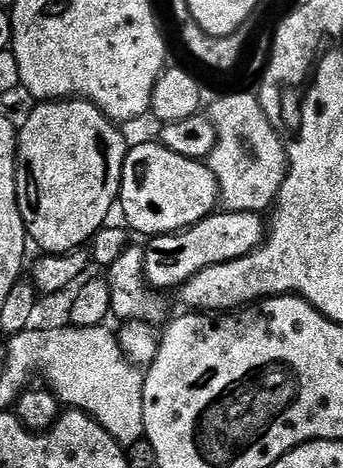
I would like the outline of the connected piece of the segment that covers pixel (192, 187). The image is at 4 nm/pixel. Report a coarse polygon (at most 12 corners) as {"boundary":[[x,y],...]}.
{"boundary":[[155,140],[128,149],[118,205],[154,236],[208,218],[206,161]]}

